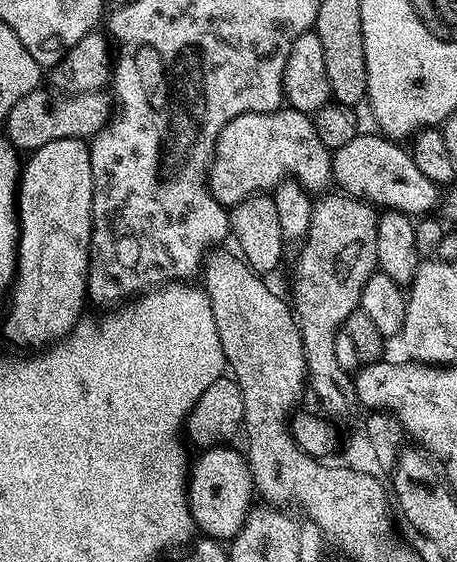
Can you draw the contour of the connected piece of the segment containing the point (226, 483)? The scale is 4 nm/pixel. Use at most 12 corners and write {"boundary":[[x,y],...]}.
{"boundary":[[203,450],[188,477],[190,516],[229,541],[256,499],[241,450]]}

